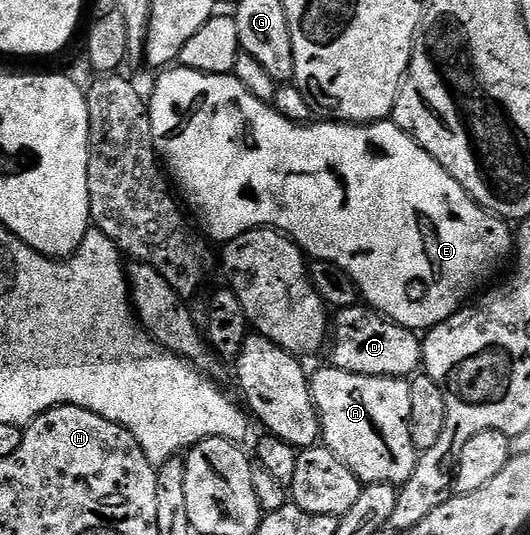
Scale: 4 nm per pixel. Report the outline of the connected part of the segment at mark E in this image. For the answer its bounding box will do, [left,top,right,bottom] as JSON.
[148,65,513,333]

